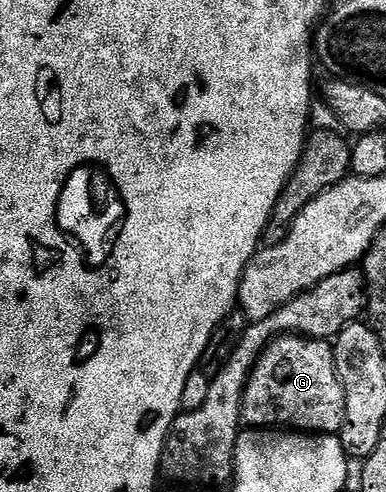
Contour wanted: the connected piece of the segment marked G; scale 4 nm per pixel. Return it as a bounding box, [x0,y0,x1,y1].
[241,335,346,435]

